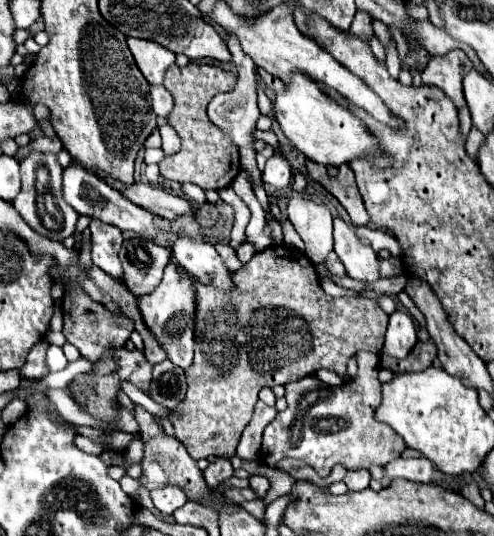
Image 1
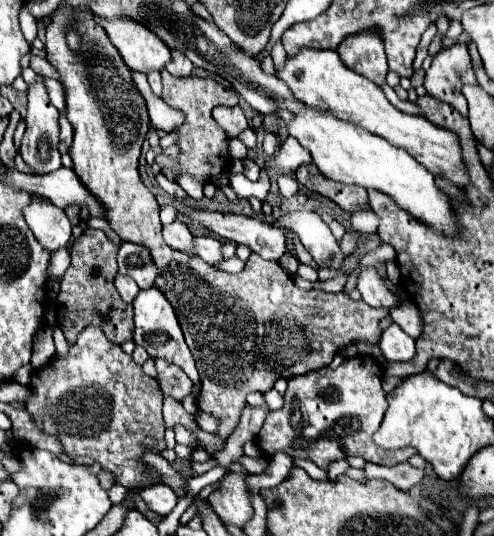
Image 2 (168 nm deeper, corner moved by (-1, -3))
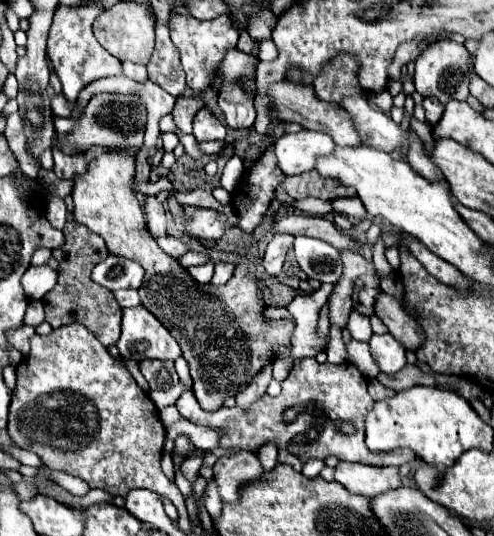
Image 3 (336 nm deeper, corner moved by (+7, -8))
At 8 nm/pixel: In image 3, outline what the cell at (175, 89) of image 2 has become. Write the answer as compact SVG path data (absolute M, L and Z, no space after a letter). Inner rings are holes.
M177 97L177 103L173 107L173 119L183 133L193 131L193 119L203 105L205 103L201 97Z

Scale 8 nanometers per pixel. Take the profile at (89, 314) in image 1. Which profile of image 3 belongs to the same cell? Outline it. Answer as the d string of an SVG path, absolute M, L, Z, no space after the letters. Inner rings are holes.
M67 221L63 233L65 233L65 245L53 251L53 257L59 263L59 281L55 289L51 289L43 297L47 323L53 329L59 329L69 323L81 323L87 329L91 329L105 347L115 345L121 335L121 307L117 305L109 289L97 285L91 279L93 267L109 257L107 245L99 235L91 233L85 225L79 225L77 221Z

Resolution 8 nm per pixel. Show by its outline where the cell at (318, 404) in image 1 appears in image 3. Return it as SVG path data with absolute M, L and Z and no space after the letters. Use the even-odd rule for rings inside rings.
M305 357L293 365L281 387L283 391L277 397L261 397L251 413L239 413L239 407L223 407L215 413L207 413L201 409L191 391L185 391L175 405L185 419L209 429L219 429L223 433L219 447L239 445L255 453L261 445L273 443L277 449L287 449L291 455L299 457L303 463L309 459L325 459L335 455L341 461L357 461L375 467L399 467L415 459L411 449L371 453L365 447L365 417L373 409L375 401L367 391L367 377L363 377L355 365L317 363L313 357Z

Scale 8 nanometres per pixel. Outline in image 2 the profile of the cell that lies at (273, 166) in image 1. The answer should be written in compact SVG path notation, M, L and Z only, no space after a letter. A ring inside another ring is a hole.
M287 136L287 140L281 144L277 152L277 158L271 162L271 168L275 168L275 172L291 174L299 166L309 162L311 162L311 154L293 136Z

